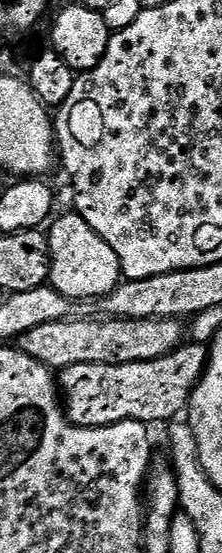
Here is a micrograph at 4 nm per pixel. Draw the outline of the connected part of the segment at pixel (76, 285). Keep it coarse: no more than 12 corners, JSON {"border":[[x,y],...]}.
{"border":[[70,212],[52,219],[49,282],[70,300],[123,281],[111,244]]}

